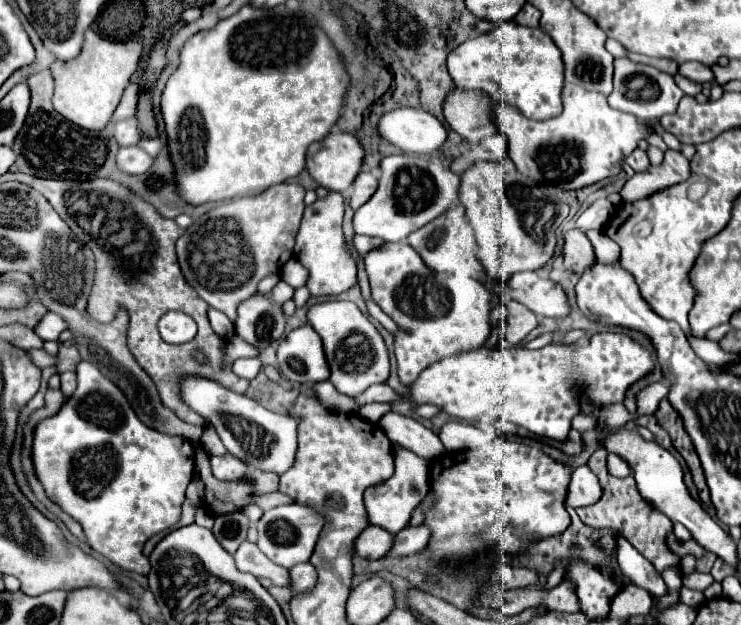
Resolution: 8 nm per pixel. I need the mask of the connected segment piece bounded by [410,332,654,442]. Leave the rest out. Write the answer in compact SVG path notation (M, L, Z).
M600 332L594 334L586 346L576 344L546 344L538 350L506 350L506 348L478 348L476 352L466 352L462 356L444 358L430 368L426 368L416 384L412 384L410 398L416 404L436 404L450 416L462 418L472 424L490 424L494 420L512 422L536 436L546 436L564 442L570 432L570 422L580 414L580 402L586 400L592 406L604 406L606 402L624 402L626 390L638 380L646 378L654 370L654 360L650 352L628 338L626 334Z

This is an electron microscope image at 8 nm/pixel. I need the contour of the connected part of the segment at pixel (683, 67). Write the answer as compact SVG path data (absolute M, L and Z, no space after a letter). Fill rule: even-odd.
M684 62L678 66L678 74L688 78L688 80L696 80L696 82L708 82L714 80L714 74L710 68L704 68L702 64L696 62Z

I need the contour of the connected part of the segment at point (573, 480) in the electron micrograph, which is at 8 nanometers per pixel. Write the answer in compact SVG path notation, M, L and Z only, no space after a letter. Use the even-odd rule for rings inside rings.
M580 466L572 472L568 482L568 496L566 502L572 508L590 506L600 498L600 484L588 466Z

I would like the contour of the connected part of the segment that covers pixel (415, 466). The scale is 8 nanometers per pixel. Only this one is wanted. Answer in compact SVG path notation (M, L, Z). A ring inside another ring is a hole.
M396 446L396 472L390 480L386 480L384 484L372 486L368 488L368 492L364 492L364 502L366 502L366 510L368 510L368 520L370 524L388 528L388 532L396 534L402 528L408 526L412 510L424 500L424 496L430 490L430 462L412 454L406 448Z

